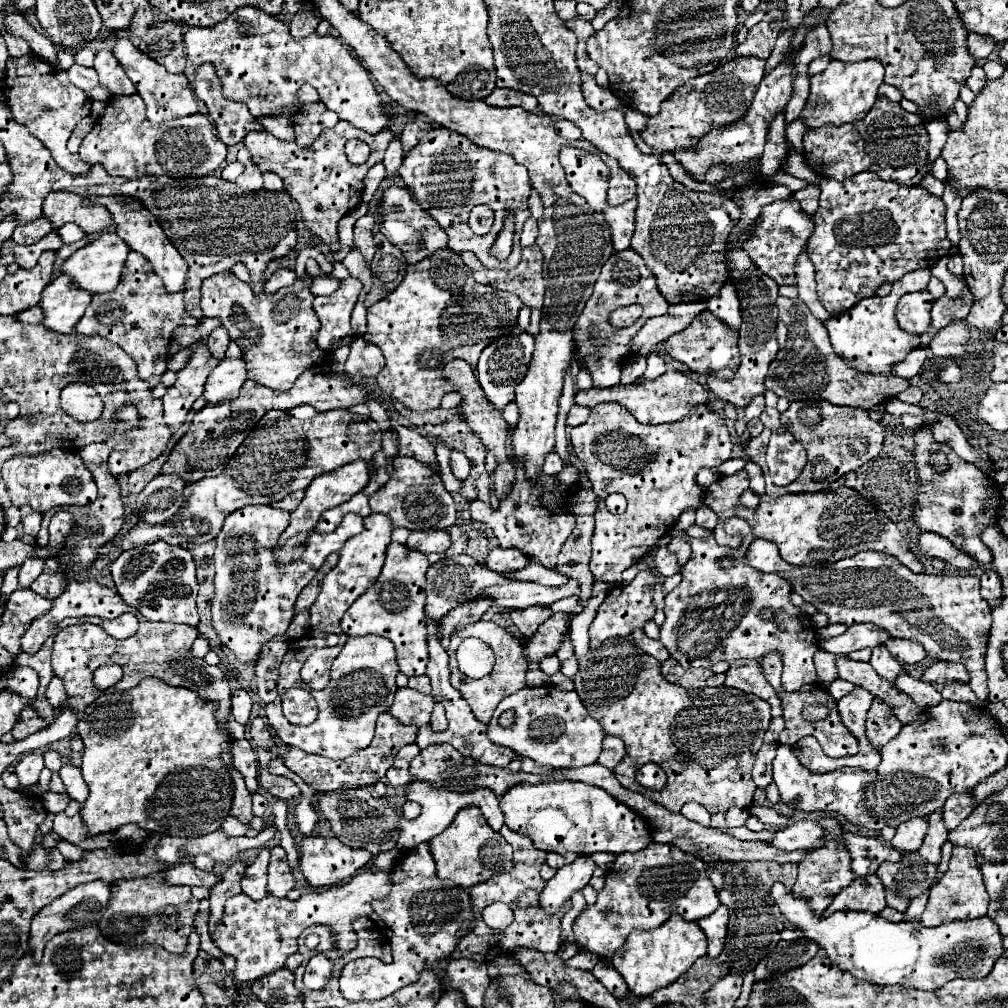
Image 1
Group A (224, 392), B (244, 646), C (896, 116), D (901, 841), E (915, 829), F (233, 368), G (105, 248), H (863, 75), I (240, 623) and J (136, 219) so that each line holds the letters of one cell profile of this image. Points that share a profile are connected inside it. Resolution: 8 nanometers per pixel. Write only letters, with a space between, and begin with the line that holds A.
A F
B I
C
D E
G
H
J

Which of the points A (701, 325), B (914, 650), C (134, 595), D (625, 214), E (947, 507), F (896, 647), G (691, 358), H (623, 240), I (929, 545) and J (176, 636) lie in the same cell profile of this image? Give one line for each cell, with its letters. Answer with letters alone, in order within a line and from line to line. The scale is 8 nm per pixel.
A G
B F
C
D H
E
I
J

